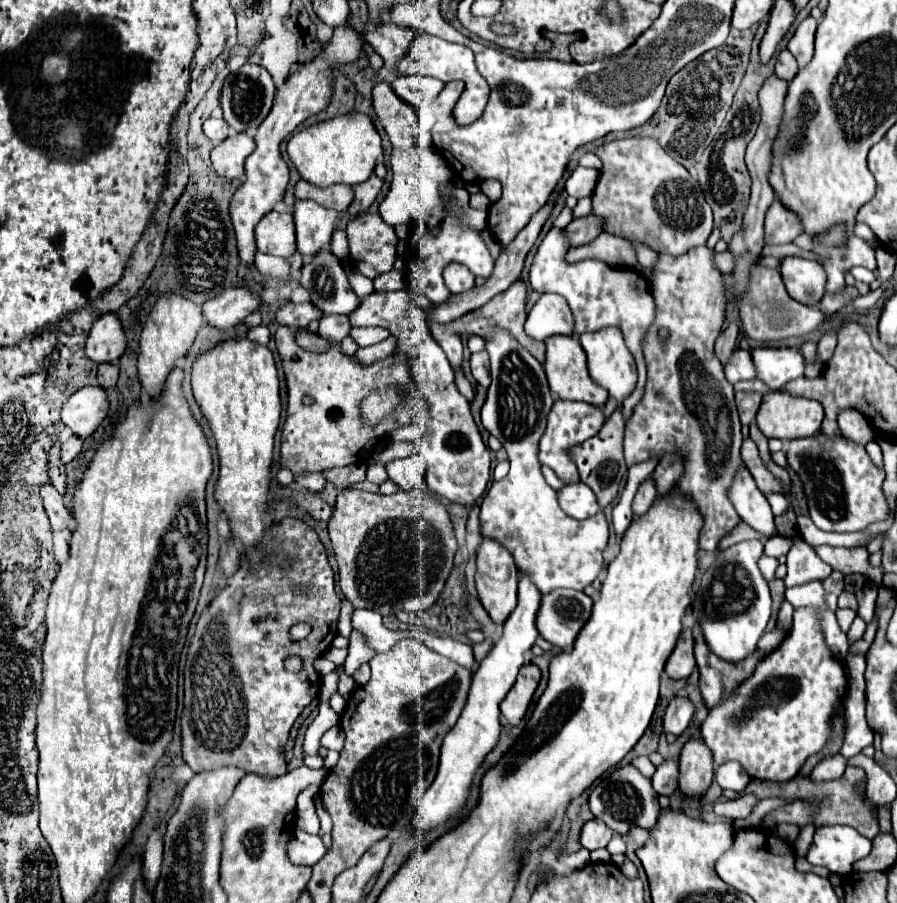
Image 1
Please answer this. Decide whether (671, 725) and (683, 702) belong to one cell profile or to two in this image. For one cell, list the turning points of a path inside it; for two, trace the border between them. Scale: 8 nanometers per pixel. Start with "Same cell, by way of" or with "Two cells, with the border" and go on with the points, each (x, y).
Same cell, by way of (680, 727)

